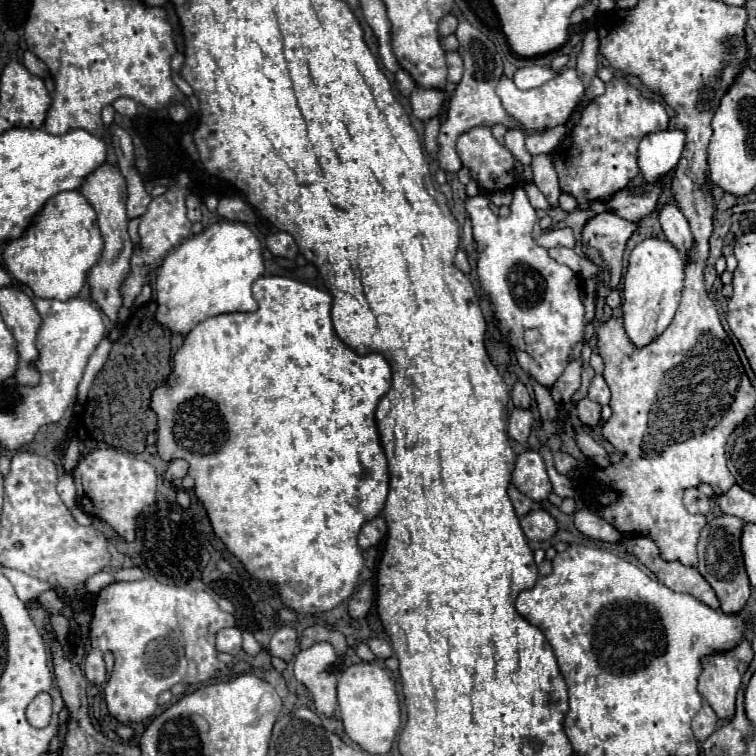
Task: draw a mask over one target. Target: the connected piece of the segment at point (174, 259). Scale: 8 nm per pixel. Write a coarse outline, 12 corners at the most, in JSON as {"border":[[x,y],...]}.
{"border":[[244,223],[188,237],[158,269],[156,323],[190,333],[256,311],[262,245]]}

